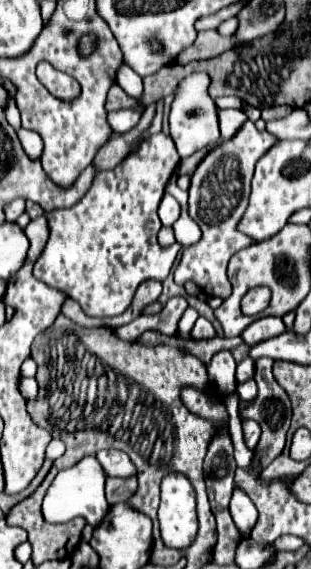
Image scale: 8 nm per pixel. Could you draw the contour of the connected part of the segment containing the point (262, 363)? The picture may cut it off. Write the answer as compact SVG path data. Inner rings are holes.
M257 358L255 360L255 382L257 382L257 396L253 398L253 402L239 410L239 416L245 420L245 418L251 418L255 422L259 422L259 426L263 428L263 436L257 444L257 454L261 458L261 462L267 466L271 464L283 450L285 446L285 436L287 436L287 428L289 428L289 422L291 422L291 402L289 402L289 396L287 392L275 382L273 374L271 374L271 366L273 366L273 360L271 358Z

